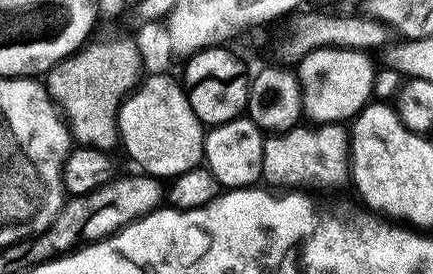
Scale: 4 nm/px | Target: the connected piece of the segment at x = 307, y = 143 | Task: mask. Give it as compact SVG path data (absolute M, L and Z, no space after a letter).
M298 124L290 130L270 133L263 144L261 177L266 183L270 182L270 187L284 188L289 192L333 190L351 178L349 136L350 131L341 124L317 124L312 128Z

